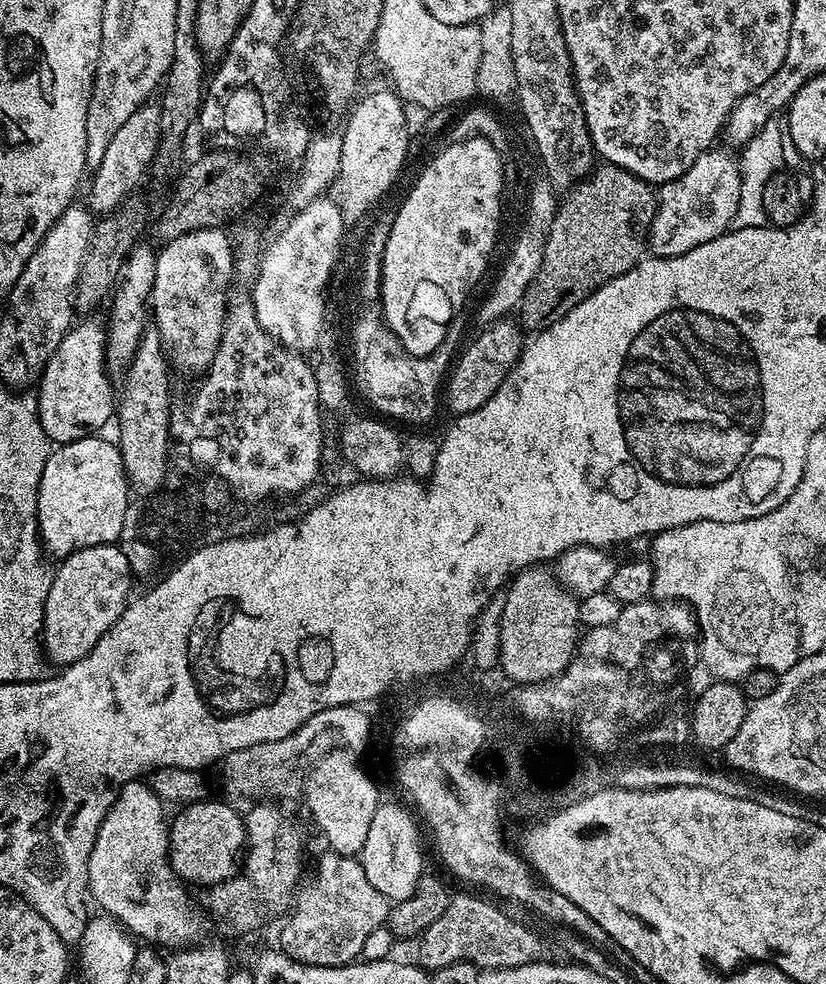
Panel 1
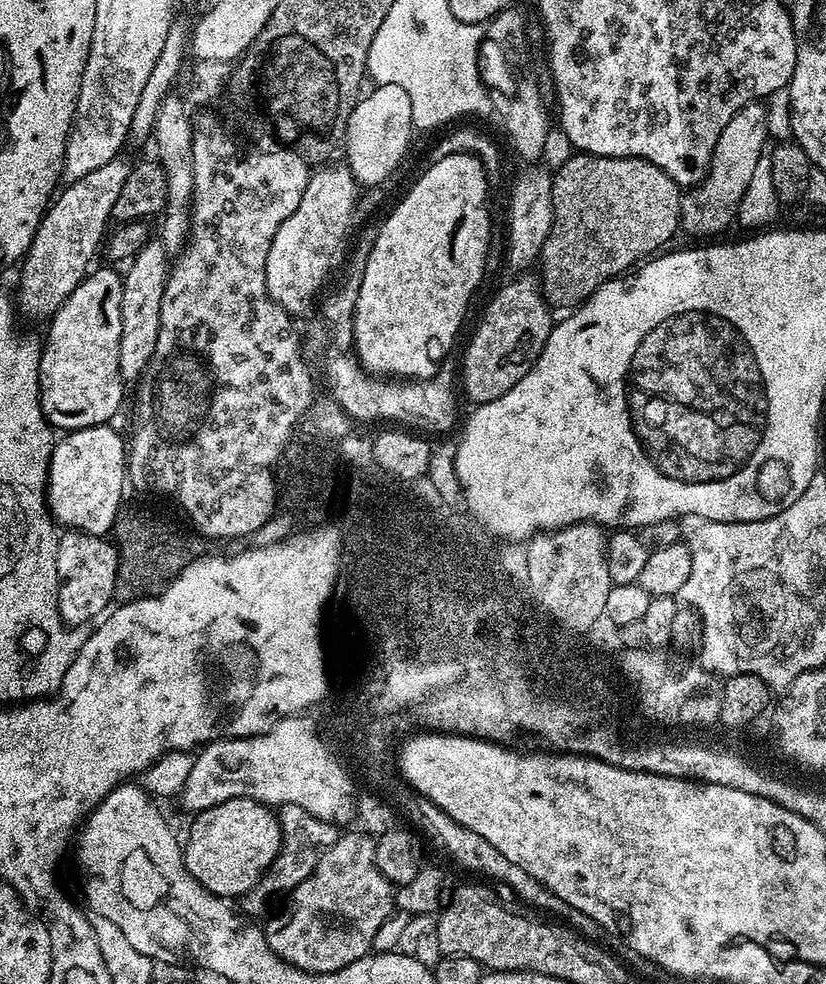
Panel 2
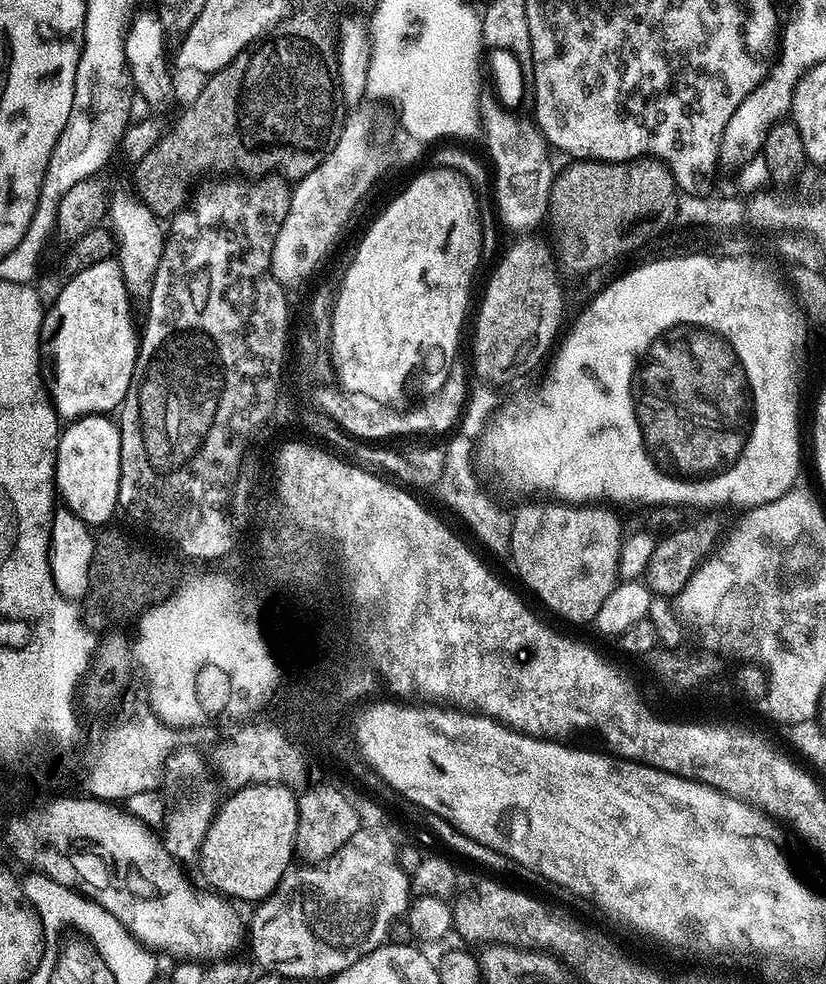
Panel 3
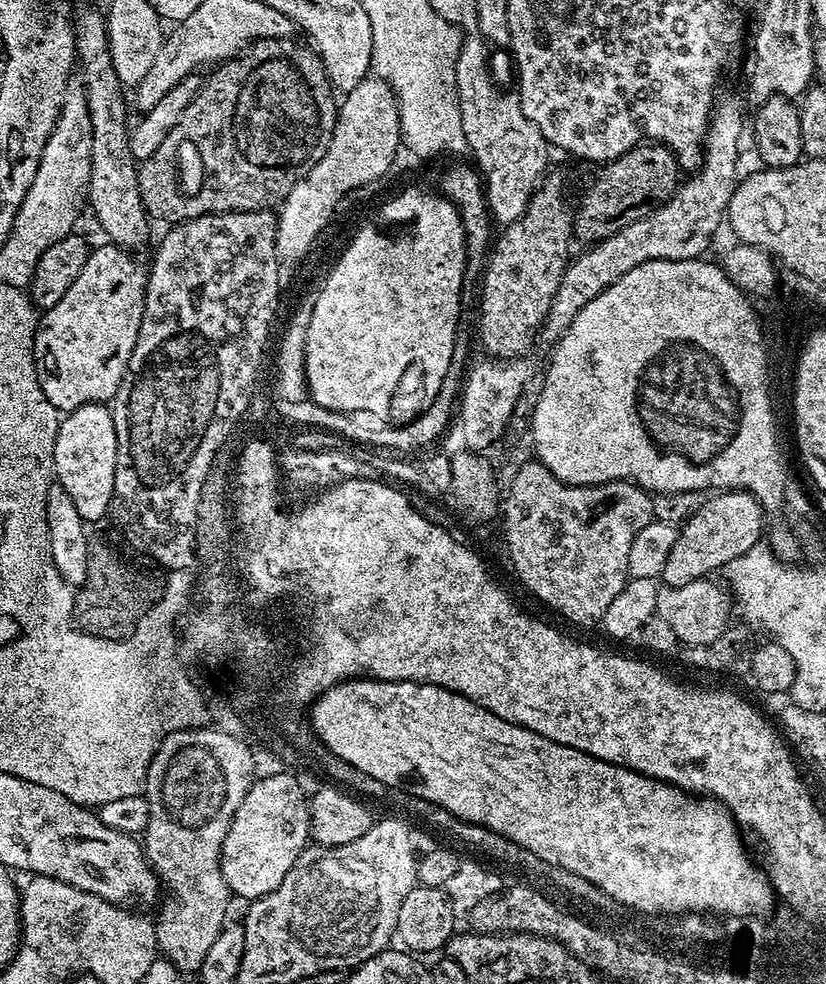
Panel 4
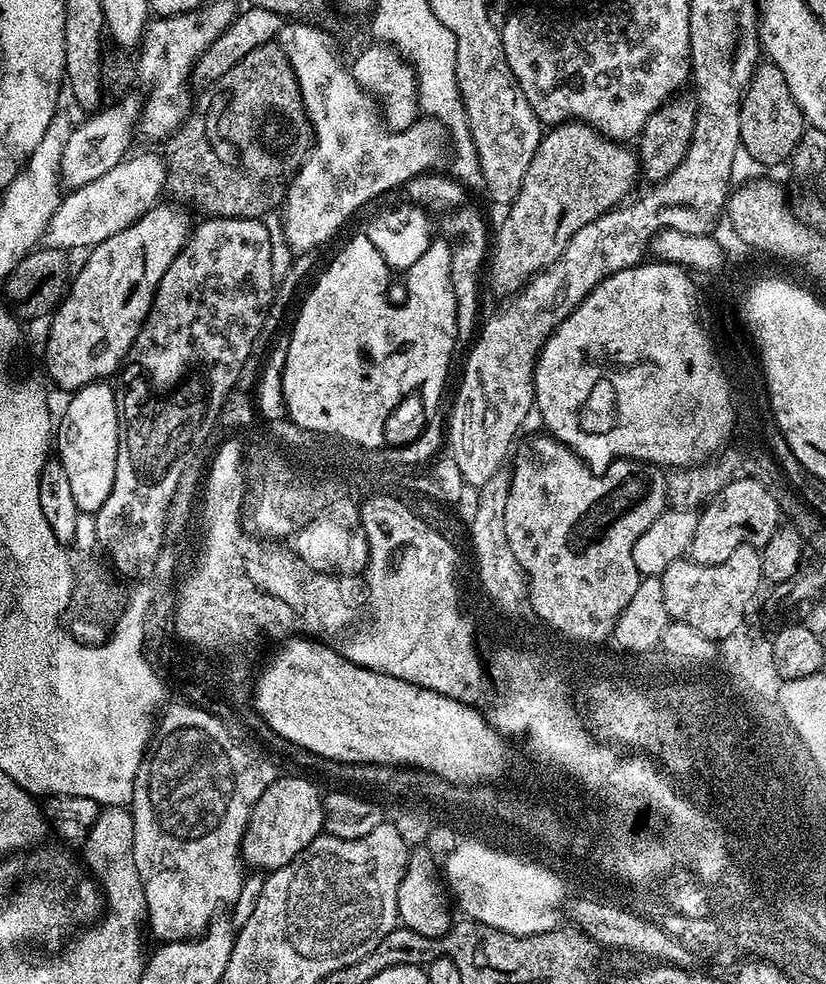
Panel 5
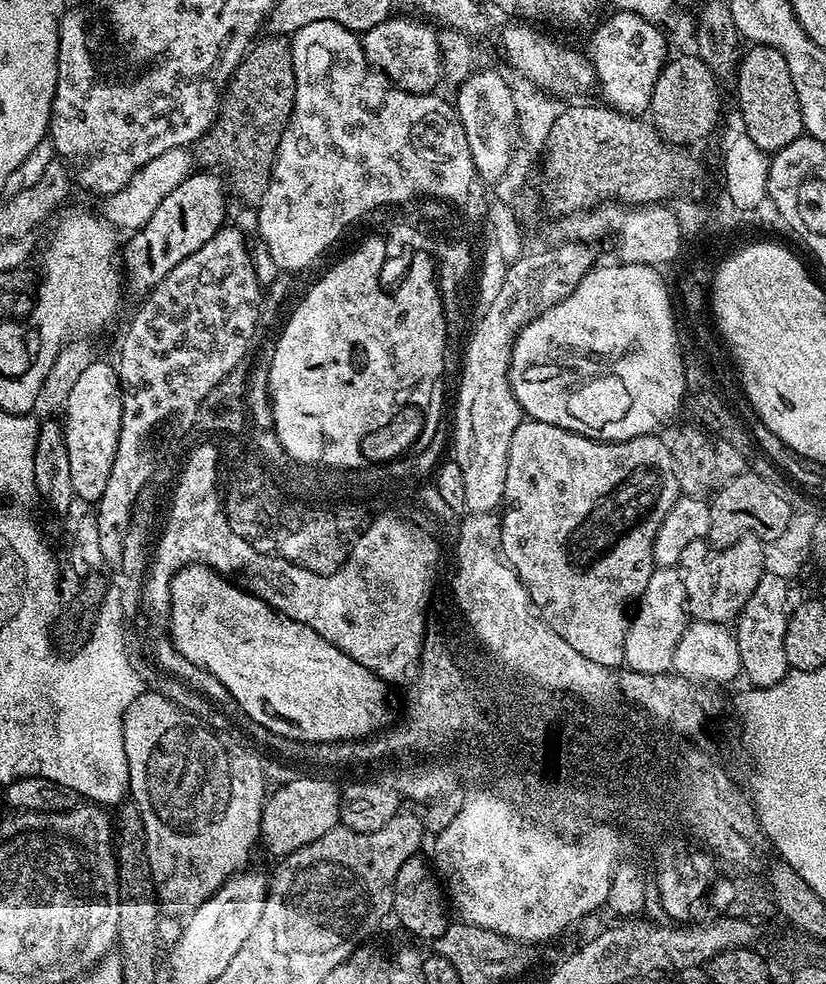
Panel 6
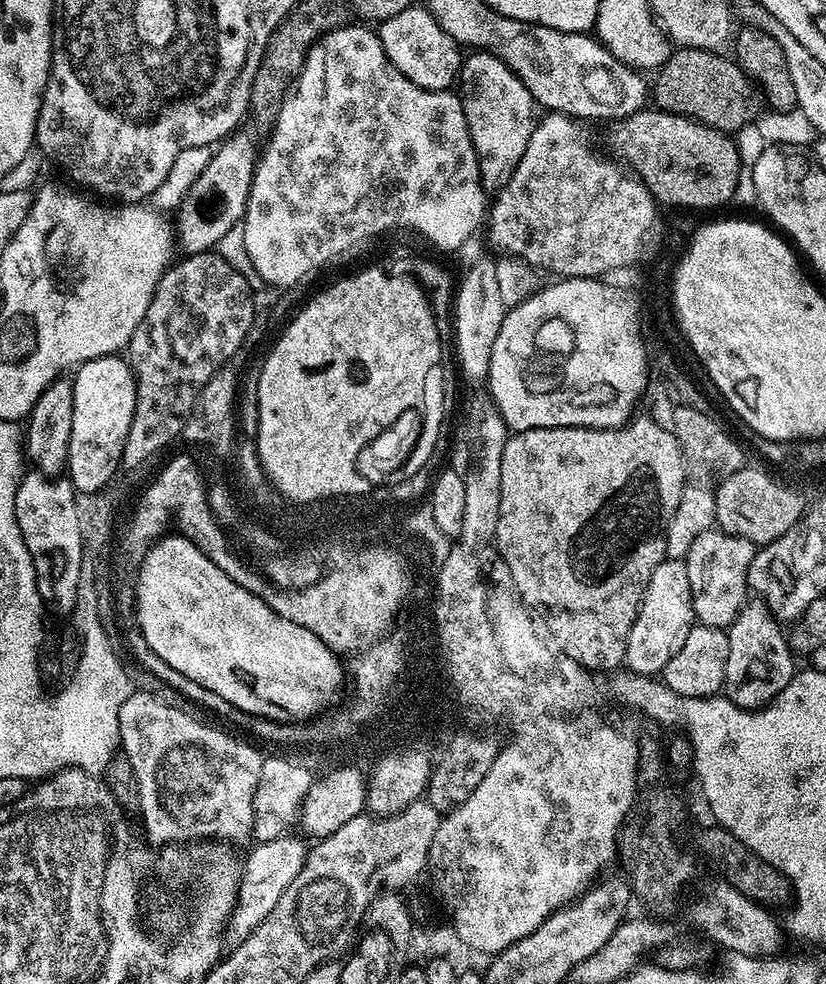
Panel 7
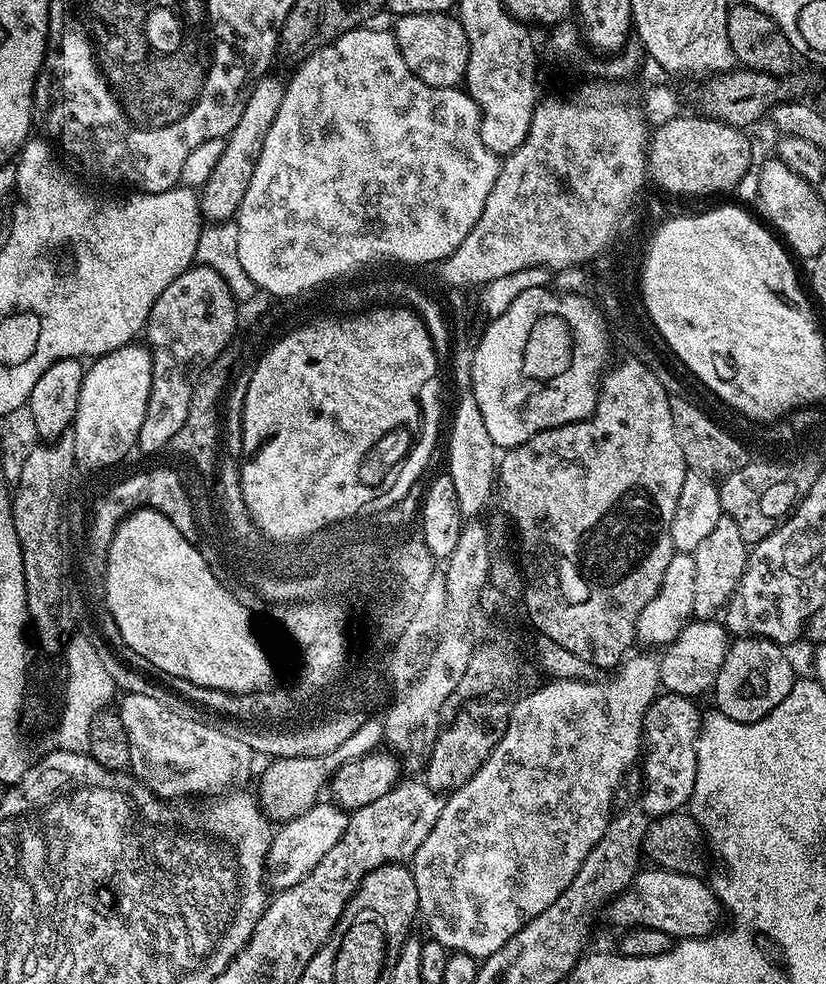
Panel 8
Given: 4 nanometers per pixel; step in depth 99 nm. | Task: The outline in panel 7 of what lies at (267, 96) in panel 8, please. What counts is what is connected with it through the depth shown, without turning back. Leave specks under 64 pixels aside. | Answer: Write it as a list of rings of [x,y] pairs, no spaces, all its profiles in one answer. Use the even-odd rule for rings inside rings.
[[[237,130],[213,151],[210,166],[198,174],[198,182],[190,186],[186,198],[174,212],[174,231],[179,251],[184,254],[211,252],[222,237],[244,219],[252,175],[256,173],[258,148],[256,140],[245,130]]]

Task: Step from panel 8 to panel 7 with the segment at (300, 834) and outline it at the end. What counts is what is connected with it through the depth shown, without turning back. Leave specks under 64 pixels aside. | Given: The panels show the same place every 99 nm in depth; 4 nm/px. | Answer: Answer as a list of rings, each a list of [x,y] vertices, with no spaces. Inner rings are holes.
[[[285,834],[274,841],[257,843],[254,846],[255,849],[249,854],[244,868],[241,867],[236,902],[227,920],[226,938],[229,938],[231,945],[244,941],[267,918],[270,910],[278,906],[278,898],[282,898],[286,886],[294,882],[294,874],[298,874],[298,870],[304,865],[306,855],[306,844],[303,844],[305,841],[300,840],[295,840],[292,834]]]

